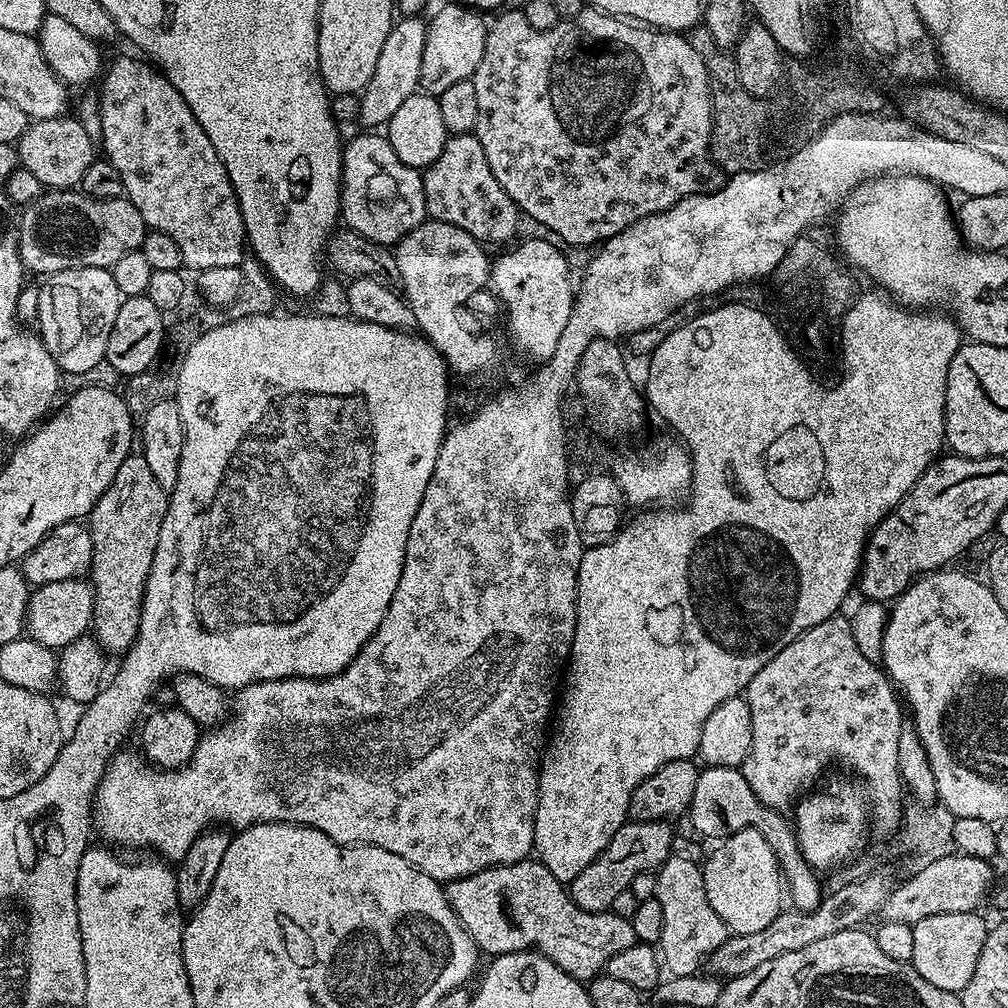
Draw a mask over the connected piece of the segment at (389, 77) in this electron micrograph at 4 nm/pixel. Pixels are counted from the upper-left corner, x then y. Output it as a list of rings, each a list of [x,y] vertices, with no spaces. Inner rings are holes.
[[[406,16],[397,19],[392,25],[390,34],[386,34],[386,42],[382,42],[382,54],[378,54],[378,62],[374,66],[374,75],[366,82],[363,92],[359,93],[359,123],[364,123],[368,130],[376,130],[386,126],[390,118],[394,118],[398,106],[406,102],[418,91],[420,71],[422,70],[422,50],[426,46],[427,23],[420,16]]]

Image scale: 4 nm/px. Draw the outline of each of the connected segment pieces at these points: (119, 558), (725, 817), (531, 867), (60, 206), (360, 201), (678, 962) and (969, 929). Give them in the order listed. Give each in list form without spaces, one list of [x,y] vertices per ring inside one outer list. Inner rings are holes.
[[[130,454],[118,466],[114,482],[86,517],[92,539],[90,583],[94,610],[91,631],[105,653],[128,651],[140,634],[140,615],[148,575],[152,573],[158,530],[166,518],[169,493],[158,486],[142,454]]]
[[[705,767],[694,788],[694,798],[688,811],[688,818],[691,818],[695,830],[706,838],[714,838],[713,840],[733,836],[738,830],[757,829],[775,852],[787,897],[789,894],[792,902],[791,907],[798,912],[809,912],[820,905],[824,889],[820,886],[817,871],[809,866],[802,854],[791,821],[783,816],[785,815],[779,809],[765,806],[747,785],[743,771],[732,767]]]
[[[529,858],[513,864],[494,866],[486,870],[478,870],[469,876],[447,881],[448,901],[456,917],[462,922],[470,938],[476,943],[481,953],[489,952],[489,957],[505,956],[511,952],[535,950],[550,962],[557,964],[570,978],[587,982],[601,975],[607,969],[610,958],[614,954],[626,950],[638,943],[631,920],[606,912],[587,912],[582,910],[564,885],[539,859]]]
[[[48,190],[19,217],[20,261],[29,273],[51,274],[71,268],[111,269],[122,254],[139,249],[146,225],[126,198],[95,200],[79,190]]]
[[[364,134],[356,136],[352,141],[343,145],[342,178],[340,179],[340,211],[342,220],[352,231],[362,234],[375,244],[385,246],[395,245],[410,230],[423,224],[428,211],[426,210],[426,194],[424,193],[424,178],[421,169],[411,168],[394,154],[394,146],[390,146],[387,135]]]
[[[673,854],[656,872],[656,894],[654,899],[662,902],[662,938],[658,951],[662,964],[672,976],[694,975],[705,967],[708,955],[729,938],[729,930],[714,914],[710,898],[706,898],[704,869],[699,863]]]
[[[979,911],[930,914],[930,918],[922,918],[922,922],[912,925],[914,954],[910,963],[930,986],[957,994],[963,992],[978,966],[978,954],[982,954],[982,946],[988,937],[989,921],[984,921],[980,915]]]

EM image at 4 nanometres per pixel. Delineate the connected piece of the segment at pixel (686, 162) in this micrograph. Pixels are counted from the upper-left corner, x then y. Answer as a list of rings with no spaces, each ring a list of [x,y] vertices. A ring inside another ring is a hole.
[[[586,6],[578,14],[562,18],[550,30],[534,30],[534,26],[526,22],[523,11],[508,11],[501,11],[496,16],[497,20],[488,24],[486,50],[482,50],[482,62],[478,62],[478,70],[471,78],[474,91],[478,94],[478,122],[474,134],[478,142],[482,142],[482,150],[486,150],[486,162],[490,162],[494,178],[498,178],[498,186],[502,186],[502,190],[510,194],[521,213],[536,218],[548,227],[556,238],[562,238],[568,244],[596,246],[609,240],[614,234],[626,230],[626,226],[650,214],[664,212],[684,196],[717,192],[724,185],[726,173],[724,169],[716,167],[716,161],[713,160],[710,151],[712,95],[708,71],[687,35],[641,26],[591,6]]]

